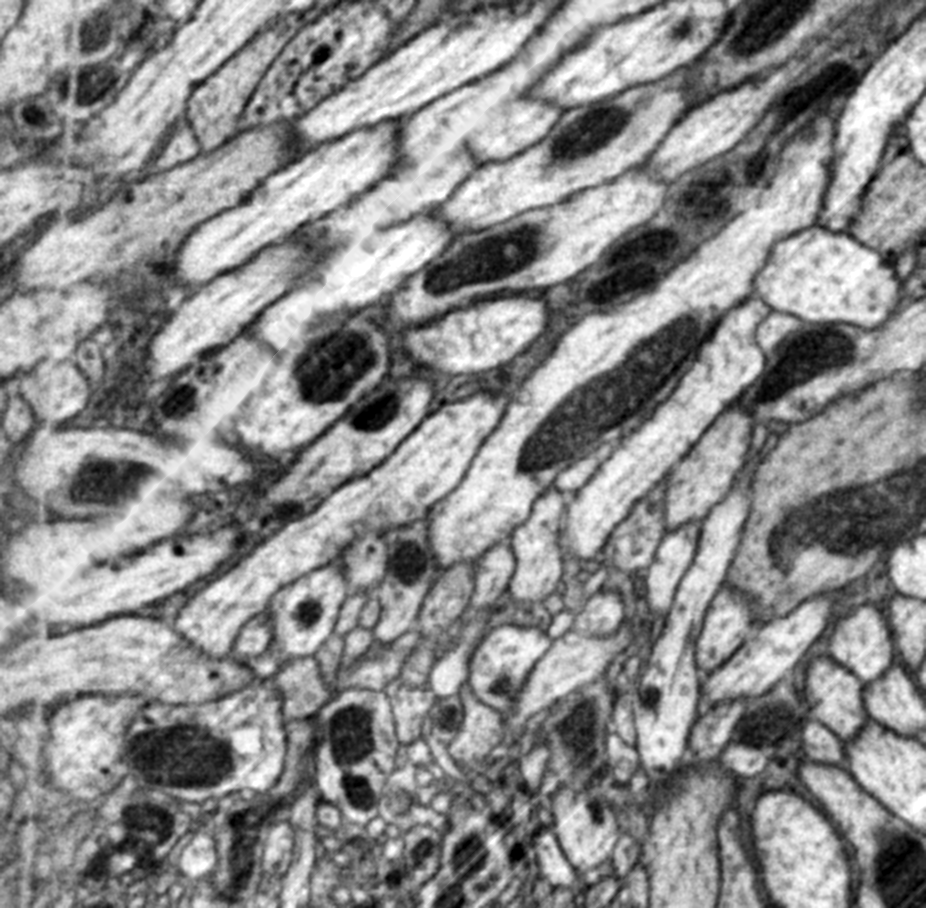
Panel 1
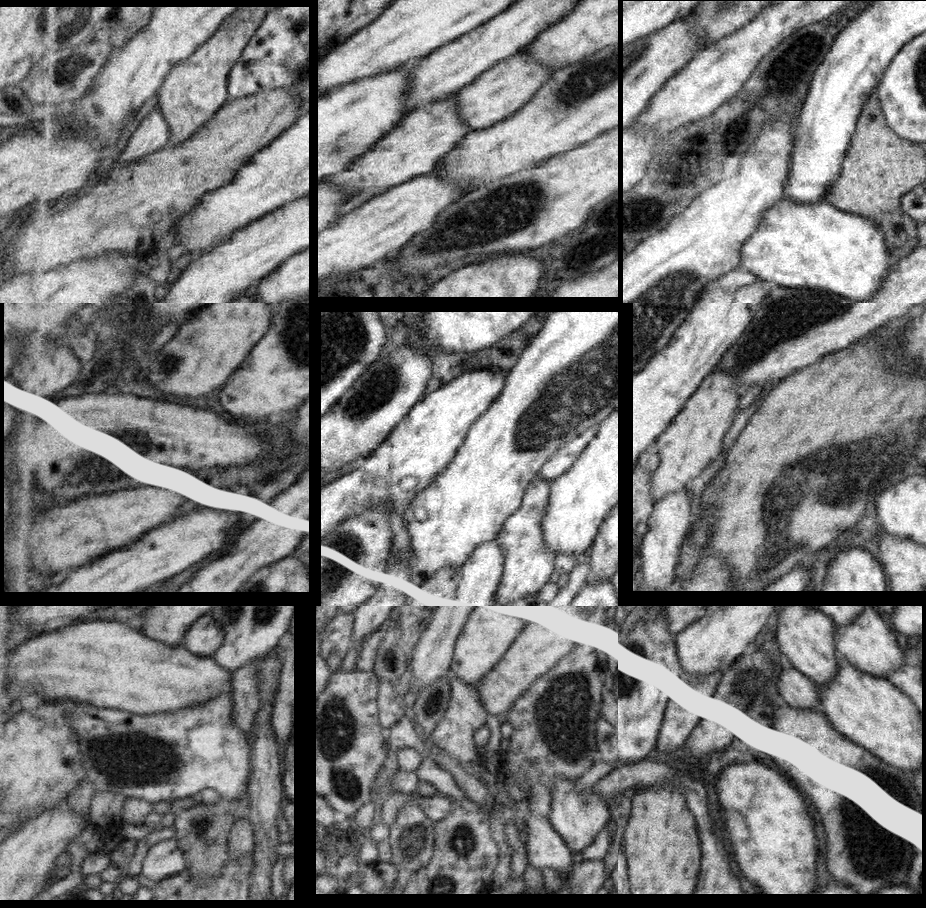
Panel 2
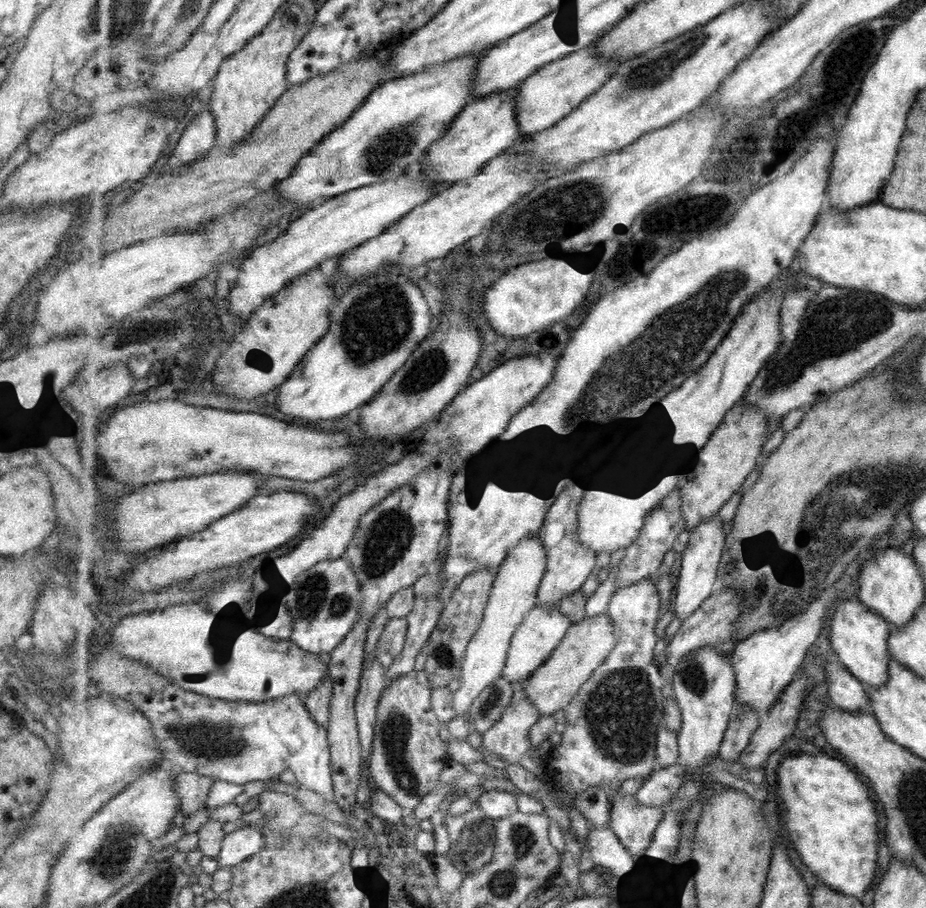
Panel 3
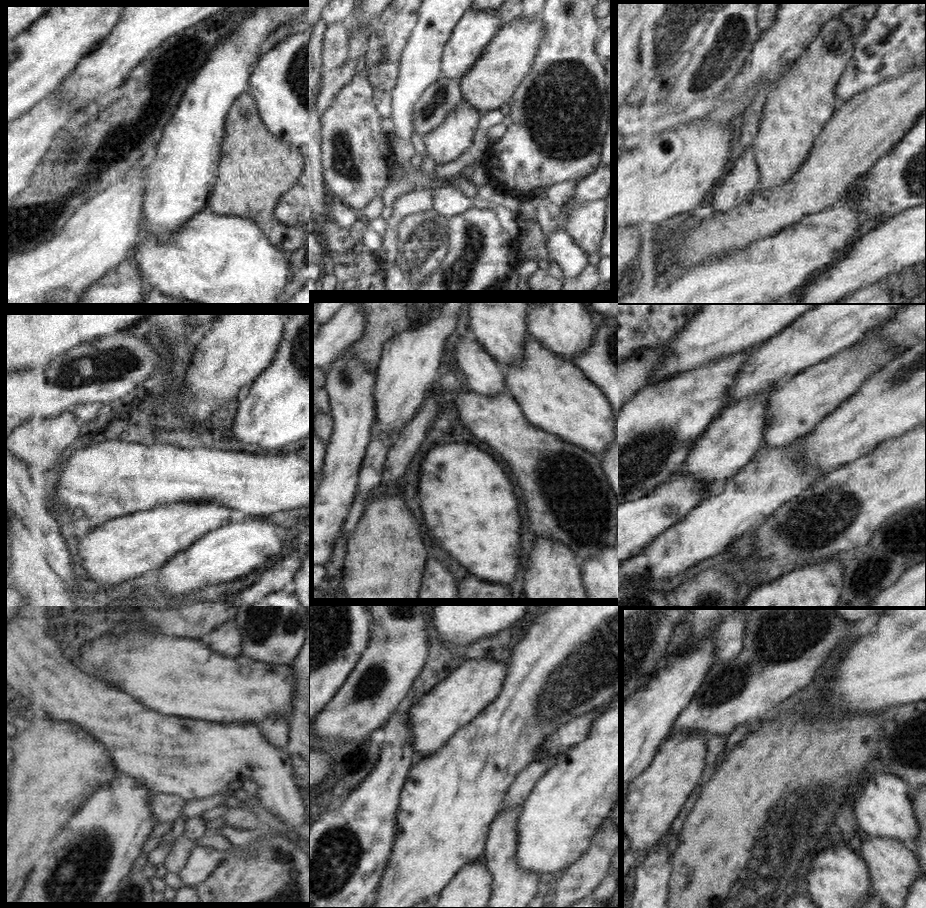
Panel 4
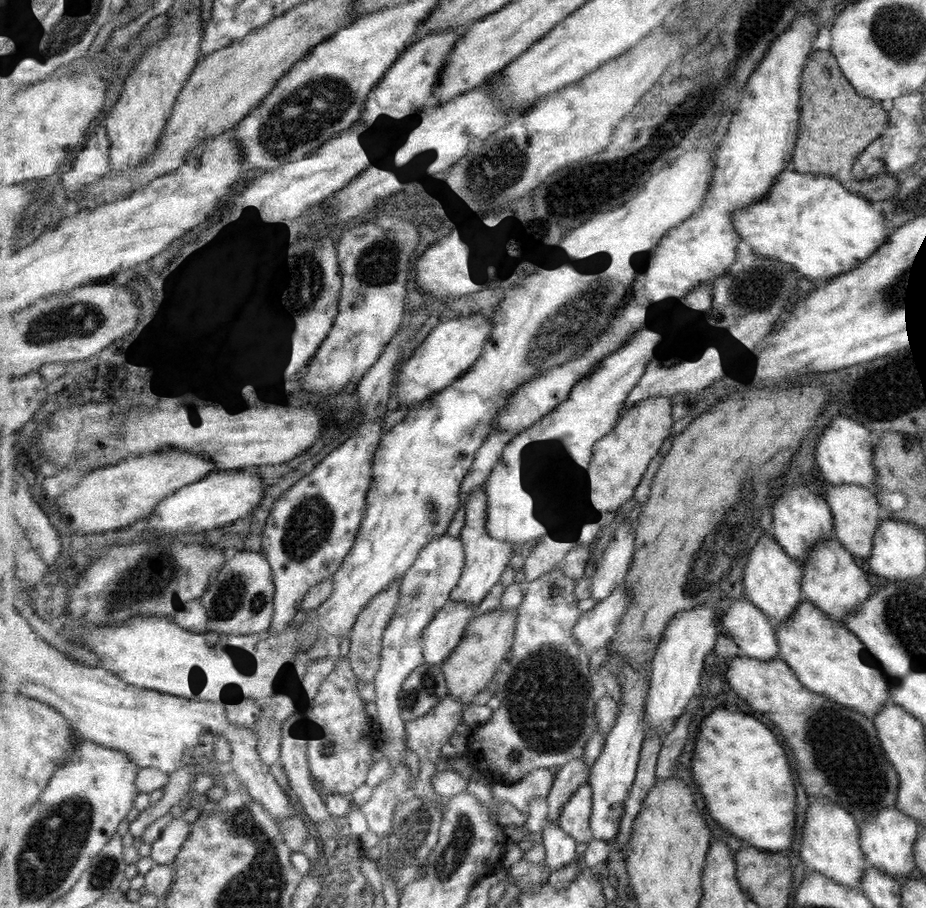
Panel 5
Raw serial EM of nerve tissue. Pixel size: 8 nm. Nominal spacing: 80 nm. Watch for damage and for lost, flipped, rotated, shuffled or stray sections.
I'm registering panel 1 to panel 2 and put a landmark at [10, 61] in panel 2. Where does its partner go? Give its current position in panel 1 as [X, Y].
[32, 77]

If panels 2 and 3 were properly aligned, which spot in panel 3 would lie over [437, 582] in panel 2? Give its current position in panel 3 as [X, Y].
[483, 565]

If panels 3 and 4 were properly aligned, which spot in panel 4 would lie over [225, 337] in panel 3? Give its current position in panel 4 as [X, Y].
[170, 372]

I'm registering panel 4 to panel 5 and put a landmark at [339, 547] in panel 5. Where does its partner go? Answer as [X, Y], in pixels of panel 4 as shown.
[364, 883]

